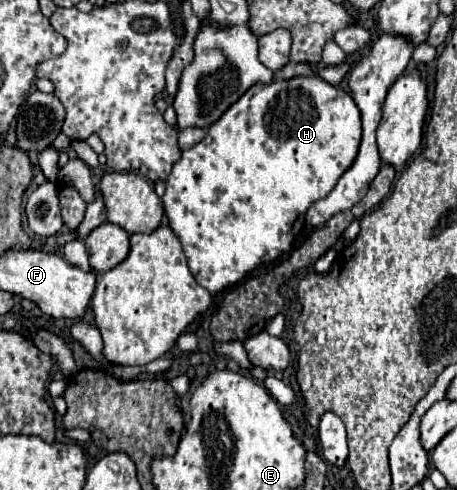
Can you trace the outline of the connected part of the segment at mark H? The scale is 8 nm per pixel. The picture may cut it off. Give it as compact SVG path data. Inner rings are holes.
M294 78L294 80L274 80L270 86L252 86L240 100L236 100L210 128L208 134L202 142L198 142L196 146L192 146L190 150L182 152L182 158L174 164L170 176L166 178L166 192L162 196L162 204L164 204L164 214L168 218L168 224L172 228L172 232L178 236L186 260L188 260L188 268L194 274L196 282L200 286L204 286L210 294L216 294L220 290L224 290L226 286L236 284L238 280L242 280L248 272L252 272L254 268L258 268L260 264L278 260L282 254L292 250L292 240L302 232L304 228L304 216L306 210L312 202L324 198L330 194L330 190L336 186L338 178L350 168L350 164L354 162L356 154L358 154L358 146L360 146L360 138L362 138L362 124L360 124L360 112L358 106L354 104L352 96L336 86L330 86L328 82L324 82L322 78Z

